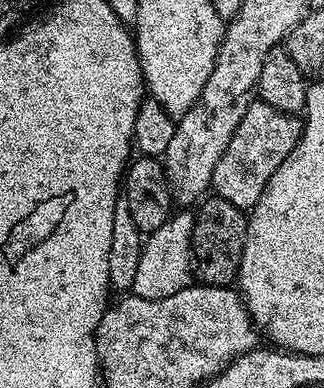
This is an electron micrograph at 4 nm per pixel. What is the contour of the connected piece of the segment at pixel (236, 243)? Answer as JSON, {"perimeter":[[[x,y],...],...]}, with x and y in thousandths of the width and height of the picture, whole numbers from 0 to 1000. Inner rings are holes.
{"perimeter":[[[667,500],[639,503],[605,541],[611,546],[596,549],[599,590],[586,616],[596,698],[627,732],[719,735],[753,655],[762,549]]]}

